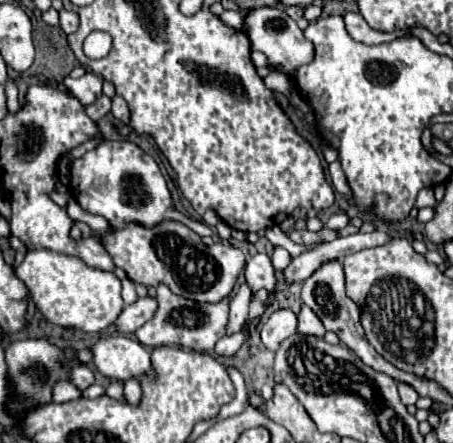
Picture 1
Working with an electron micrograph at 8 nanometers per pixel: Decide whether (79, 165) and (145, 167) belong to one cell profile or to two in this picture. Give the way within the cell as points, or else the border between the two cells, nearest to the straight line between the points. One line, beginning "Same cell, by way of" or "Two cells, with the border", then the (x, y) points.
Same cell, by way of (82, 171), (97, 167), (119, 165)

